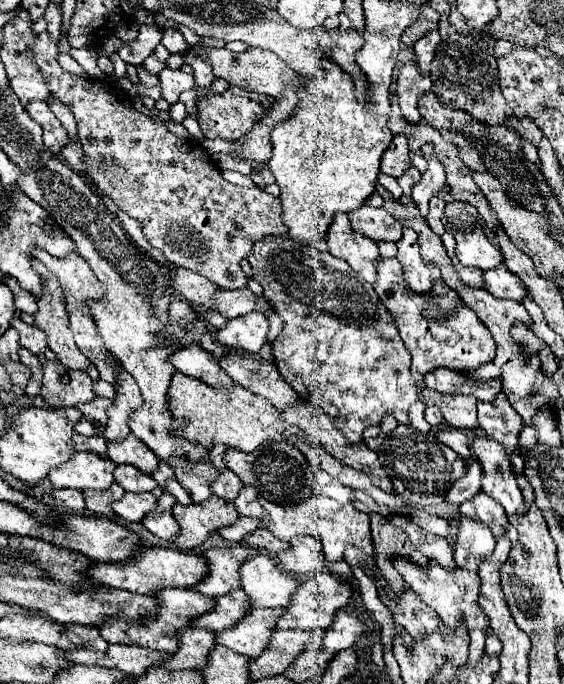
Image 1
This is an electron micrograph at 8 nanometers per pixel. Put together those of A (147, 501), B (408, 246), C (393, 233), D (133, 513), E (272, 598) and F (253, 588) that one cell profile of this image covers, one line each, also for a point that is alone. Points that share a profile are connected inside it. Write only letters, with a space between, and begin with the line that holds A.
A D
B
C
E F

